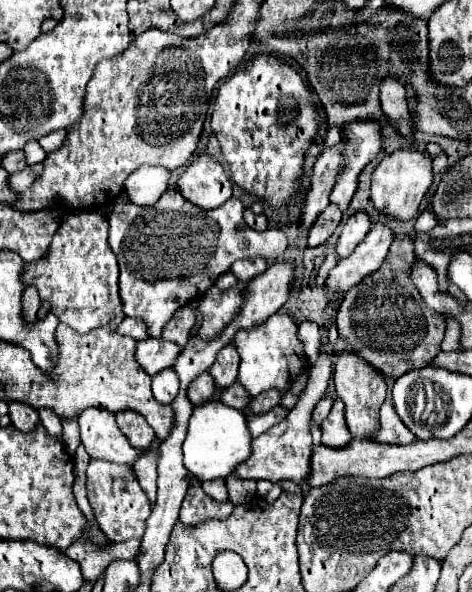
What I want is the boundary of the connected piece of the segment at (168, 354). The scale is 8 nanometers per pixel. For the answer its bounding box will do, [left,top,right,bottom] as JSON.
[136,338,180,376]

